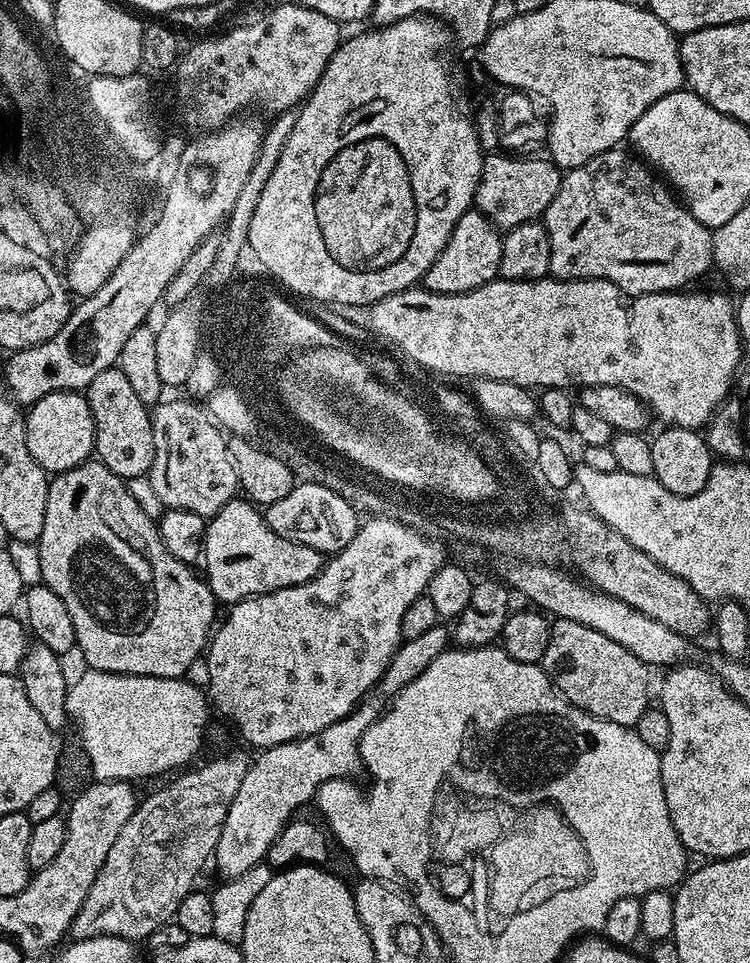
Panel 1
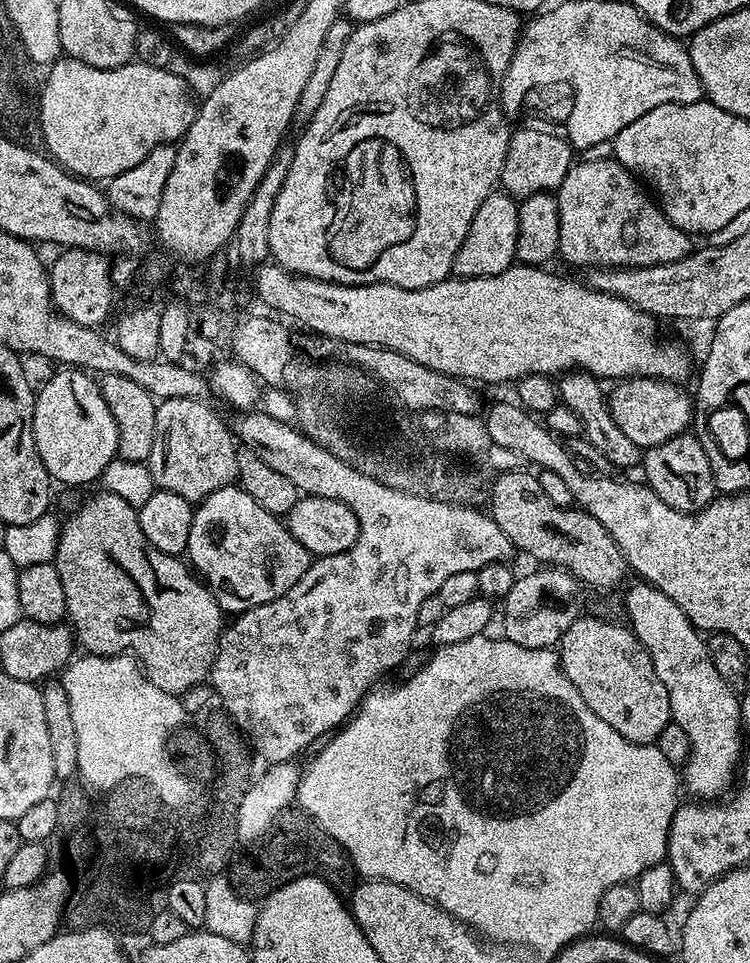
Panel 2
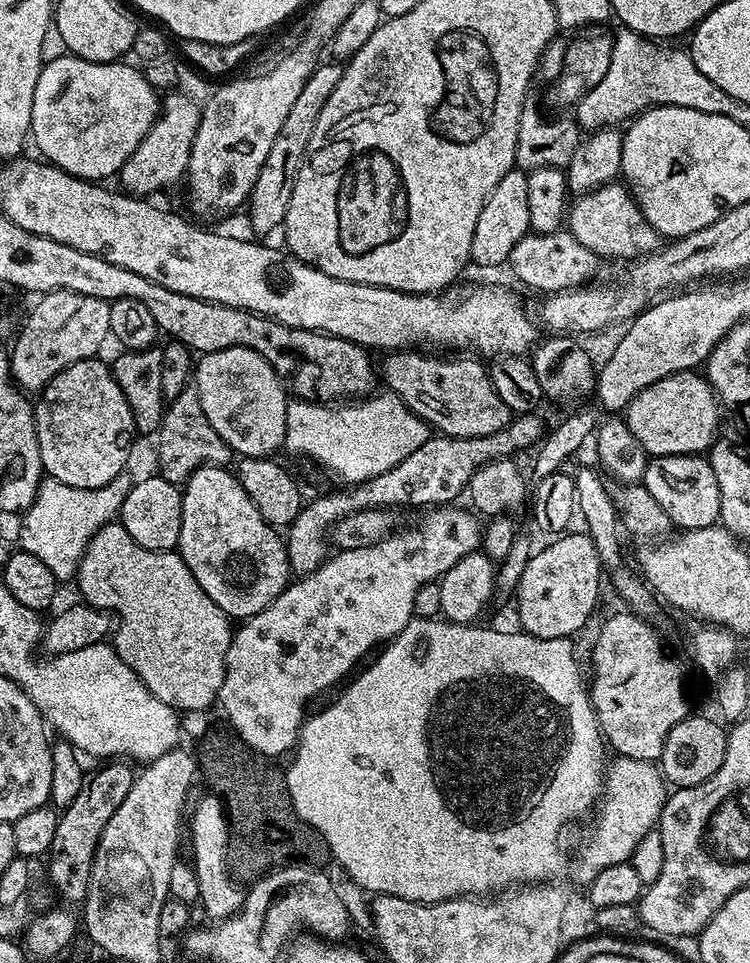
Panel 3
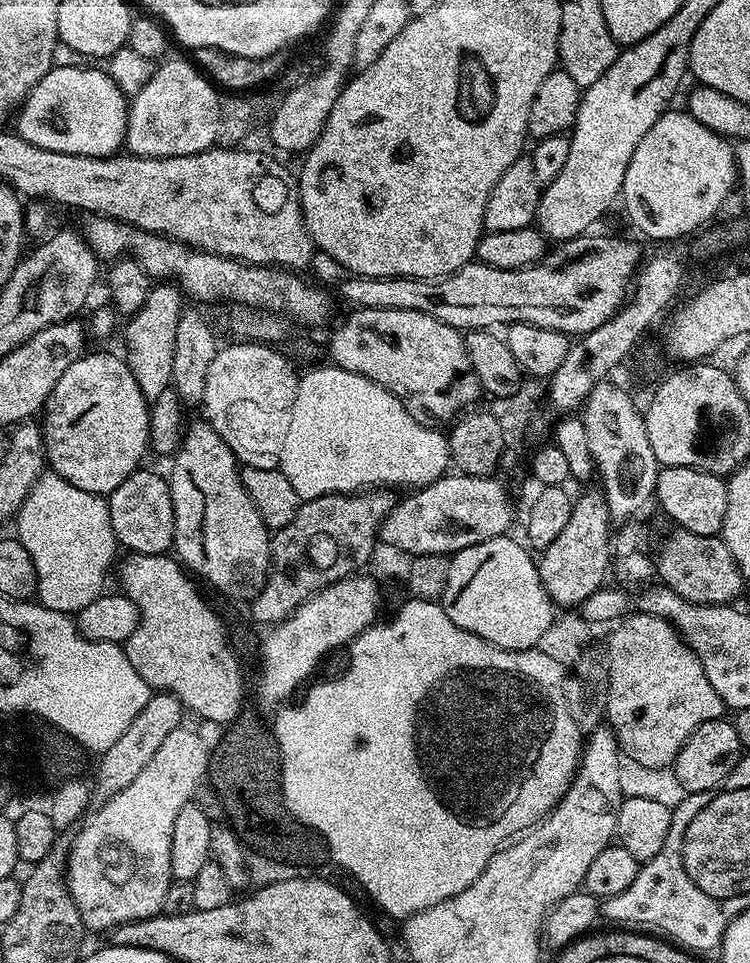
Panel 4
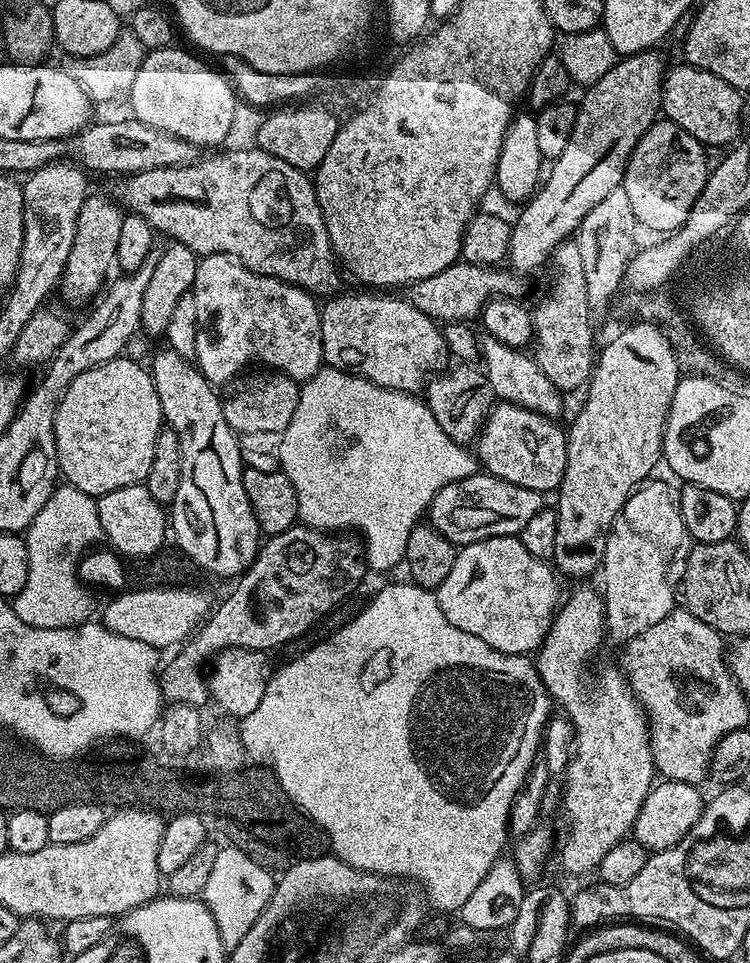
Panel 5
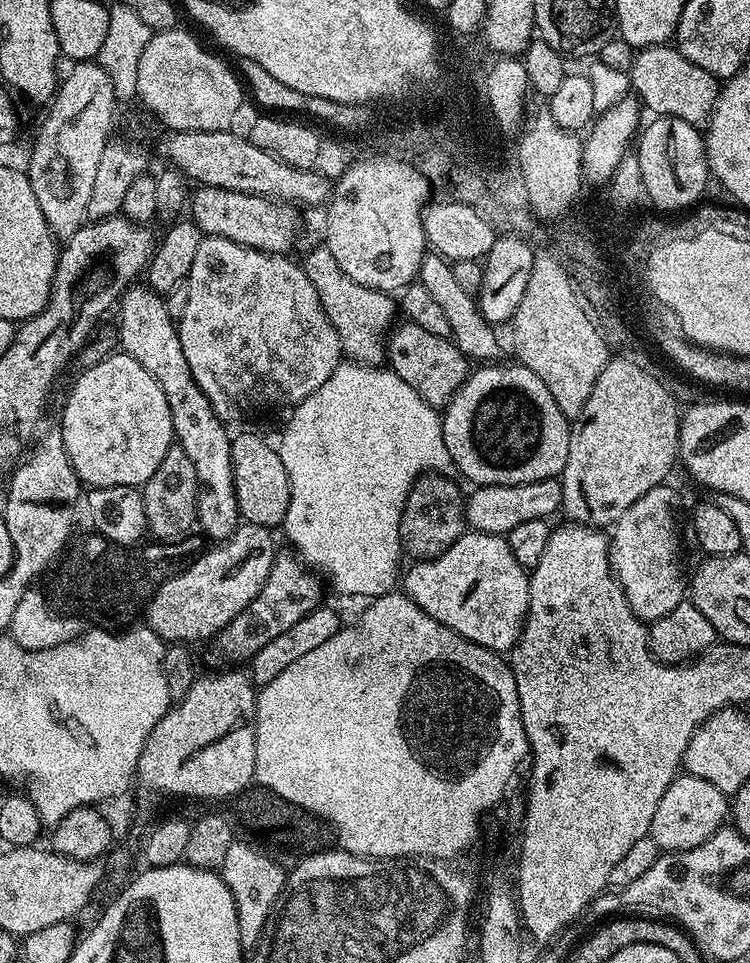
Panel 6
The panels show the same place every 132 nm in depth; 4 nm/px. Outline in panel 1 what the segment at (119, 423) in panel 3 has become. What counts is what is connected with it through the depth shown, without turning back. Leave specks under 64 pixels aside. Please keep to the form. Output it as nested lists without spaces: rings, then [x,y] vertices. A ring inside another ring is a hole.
[[[51,392],[27,409],[26,446],[34,454],[34,462],[49,474],[77,468],[93,455],[96,446],[94,418],[87,395],[80,392]]]

